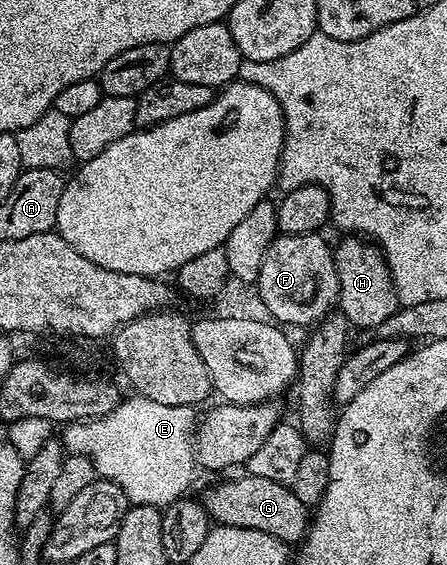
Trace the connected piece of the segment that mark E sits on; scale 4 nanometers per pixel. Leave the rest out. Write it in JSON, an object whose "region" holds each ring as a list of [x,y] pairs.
{"region":[[[131,395],[105,416],[66,424],[61,442],[68,454],[89,457],[98,476],[115,482],[130,504],[163,509],[184,496],[183,490],[197,472],[192,440],[194,413],[192,406],[170,407]]]}

